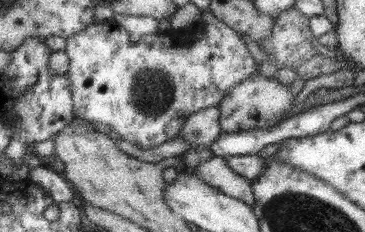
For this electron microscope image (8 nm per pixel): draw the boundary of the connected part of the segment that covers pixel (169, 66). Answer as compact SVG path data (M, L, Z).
M113 19L104 20L103 22L94 22L84 31L72 37L68 37L66 39L66 48L64 48L65 53L70 59L70 66L66 75L68 75L68 89L70 89L70 93L72 93L74 117L92 125L109 125L112 131L122 136L122 139L137 144L137 146L142 149L152 149L164 143L164 141L179 137L180 130L182 130L186 118L202 109L218 106L220 100L226 96L226 92L228 92L230 88L244 82L248 77L258 72L255 60L250 51L248 51L242 38L243 37L235 29L232 29L232 27L226 25L224 22L219 24L208 22L207 27L203 28L202 31L171 31L167 34L155 32L153 34L142 34L138 41L132 41L132 39L130 39L130 33L124 26L117 24Z

